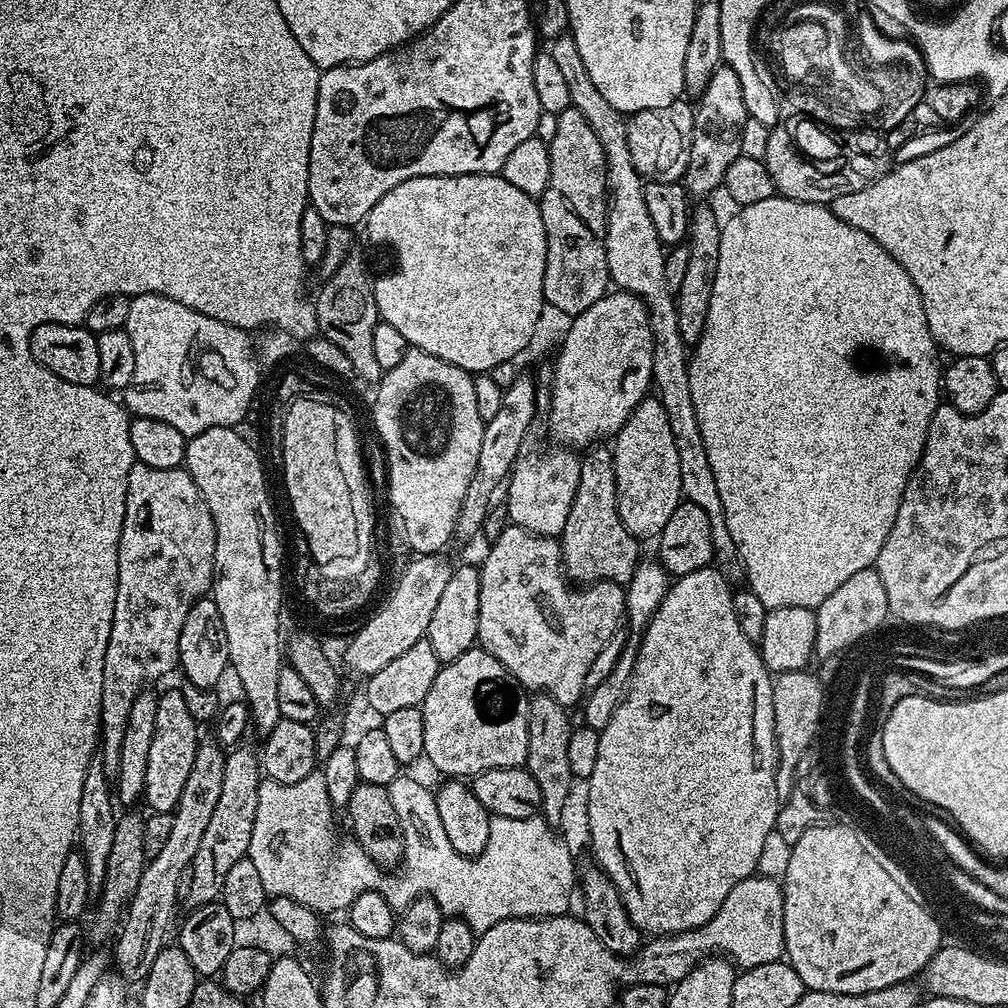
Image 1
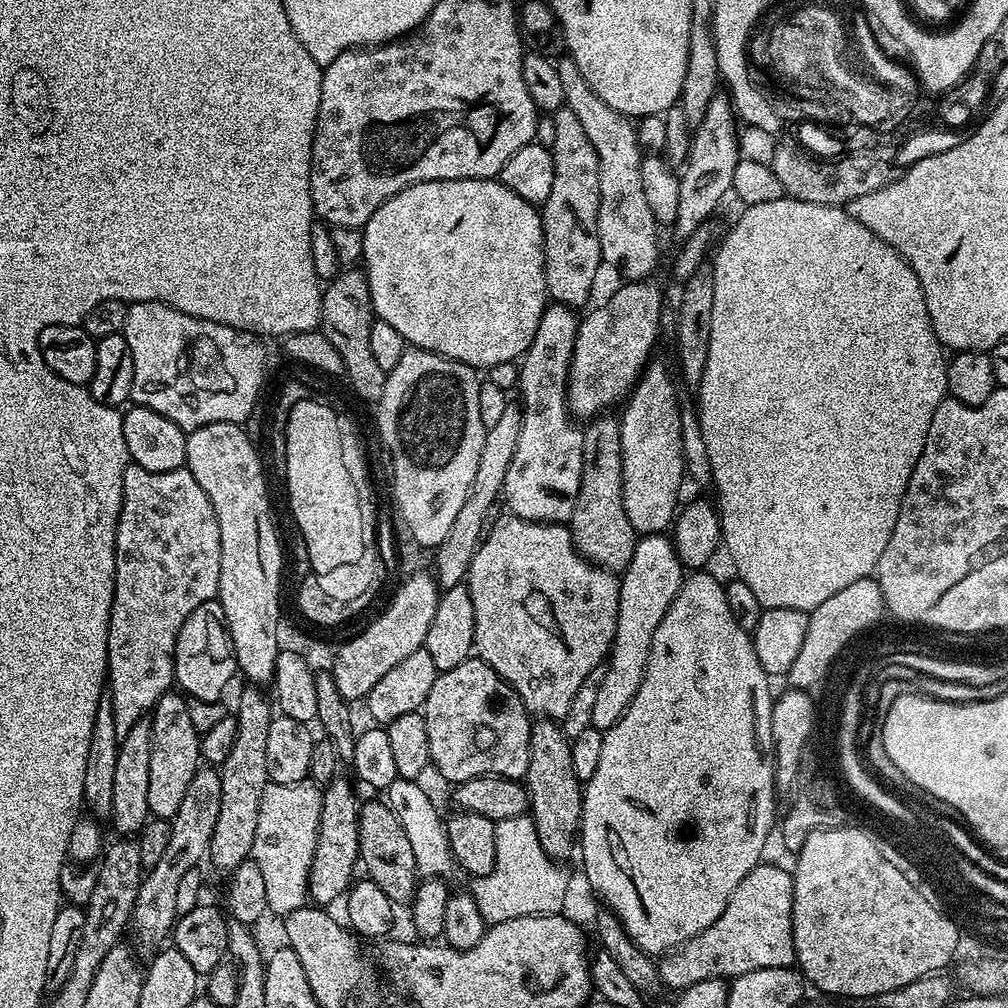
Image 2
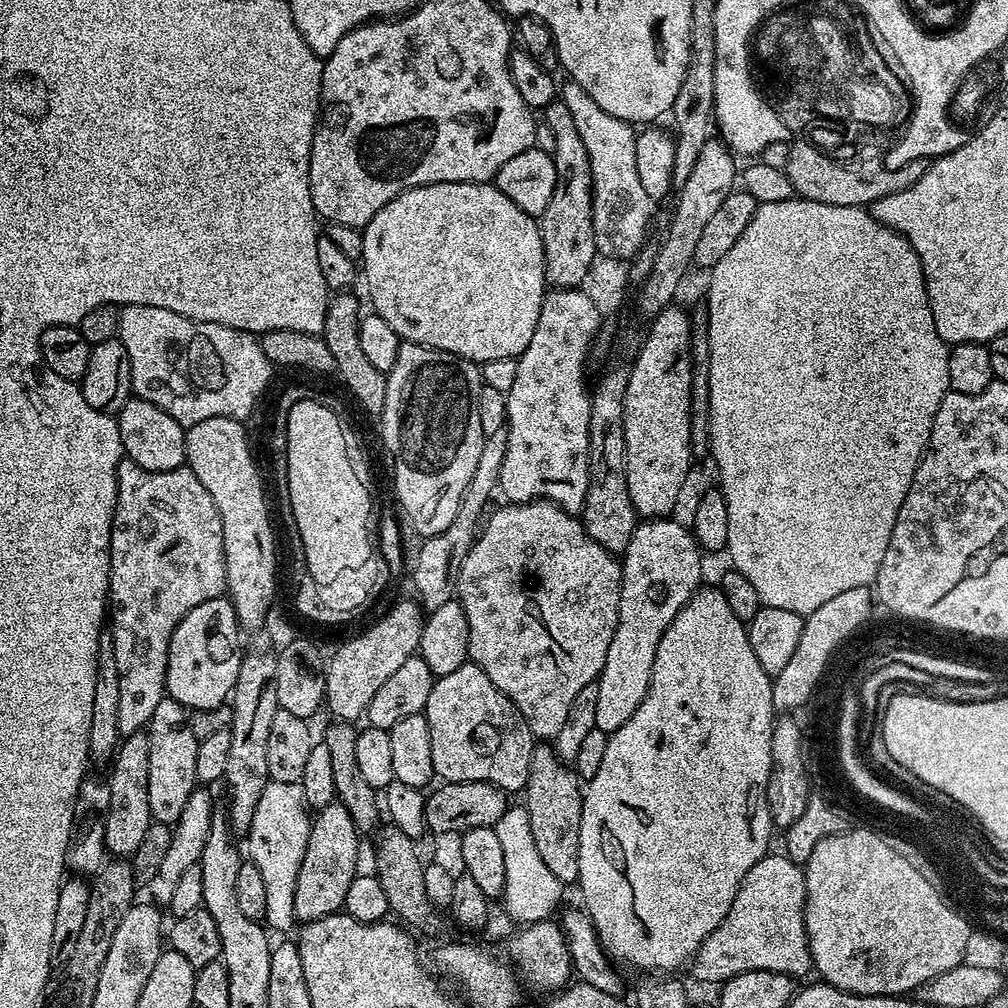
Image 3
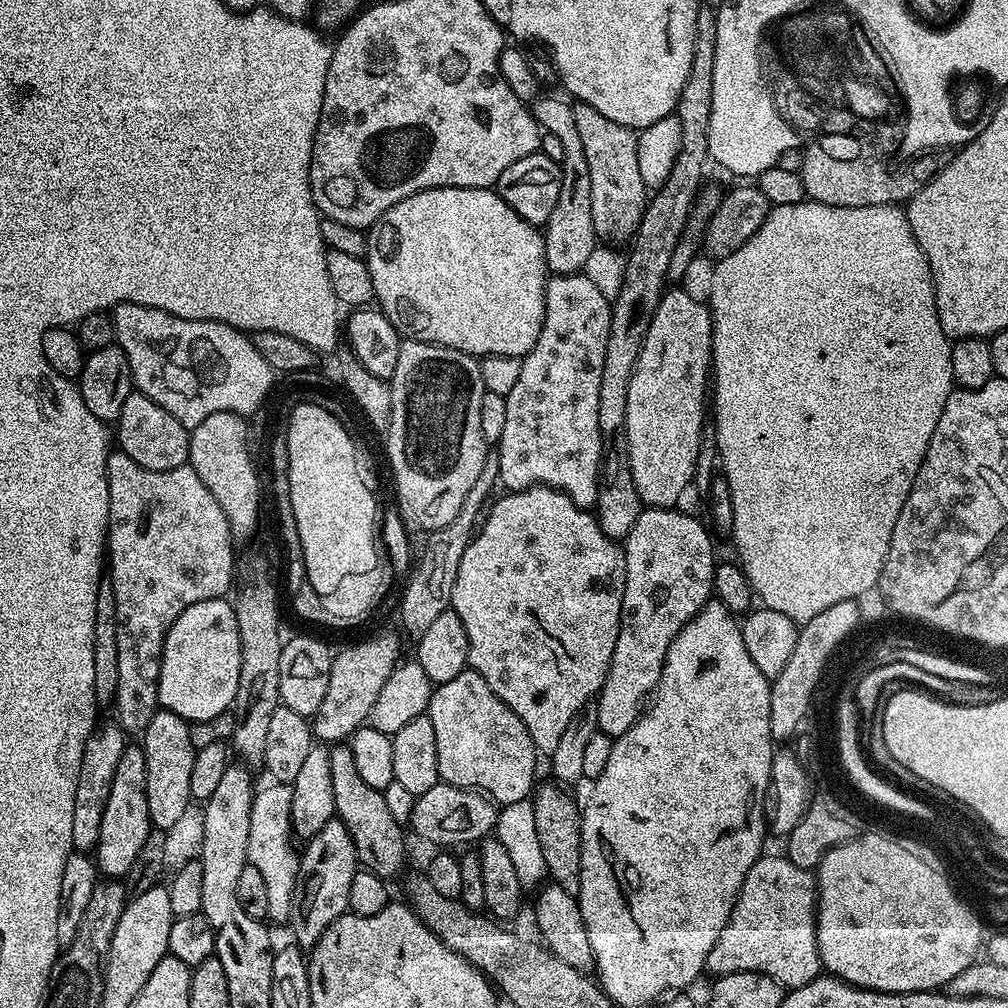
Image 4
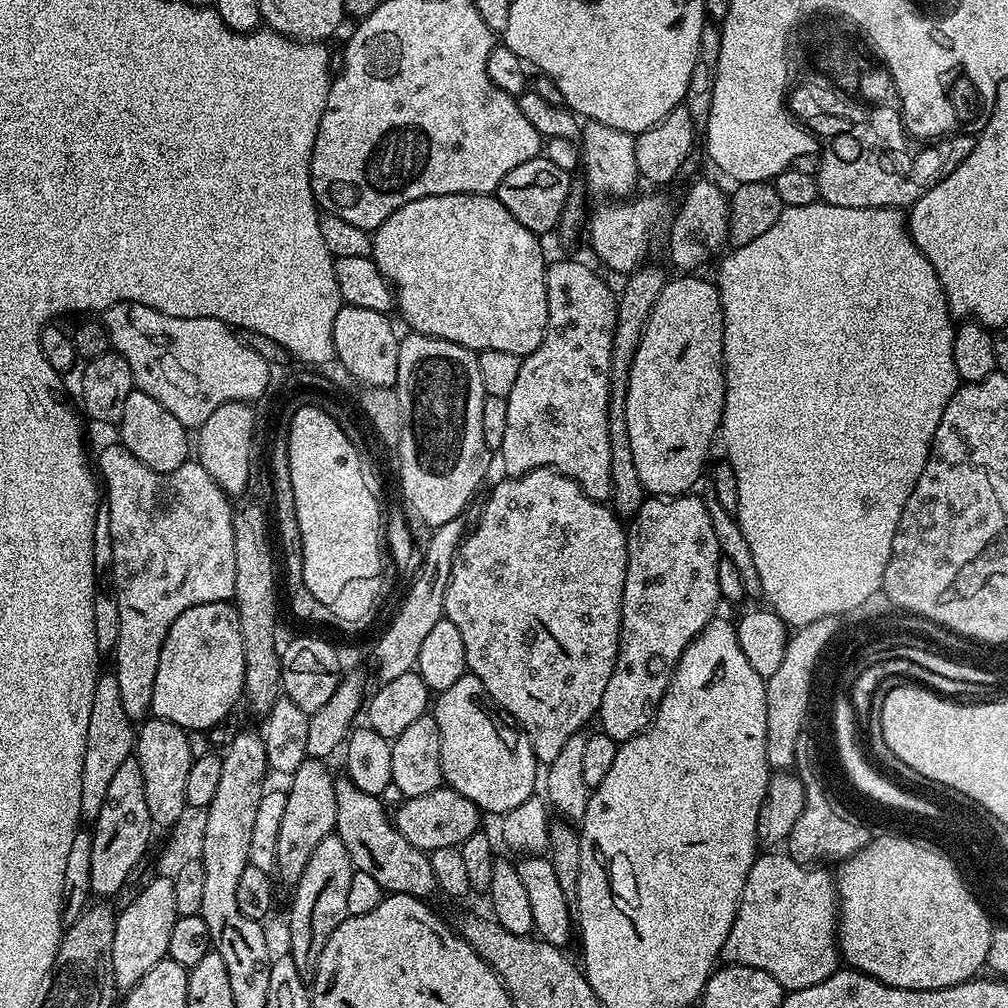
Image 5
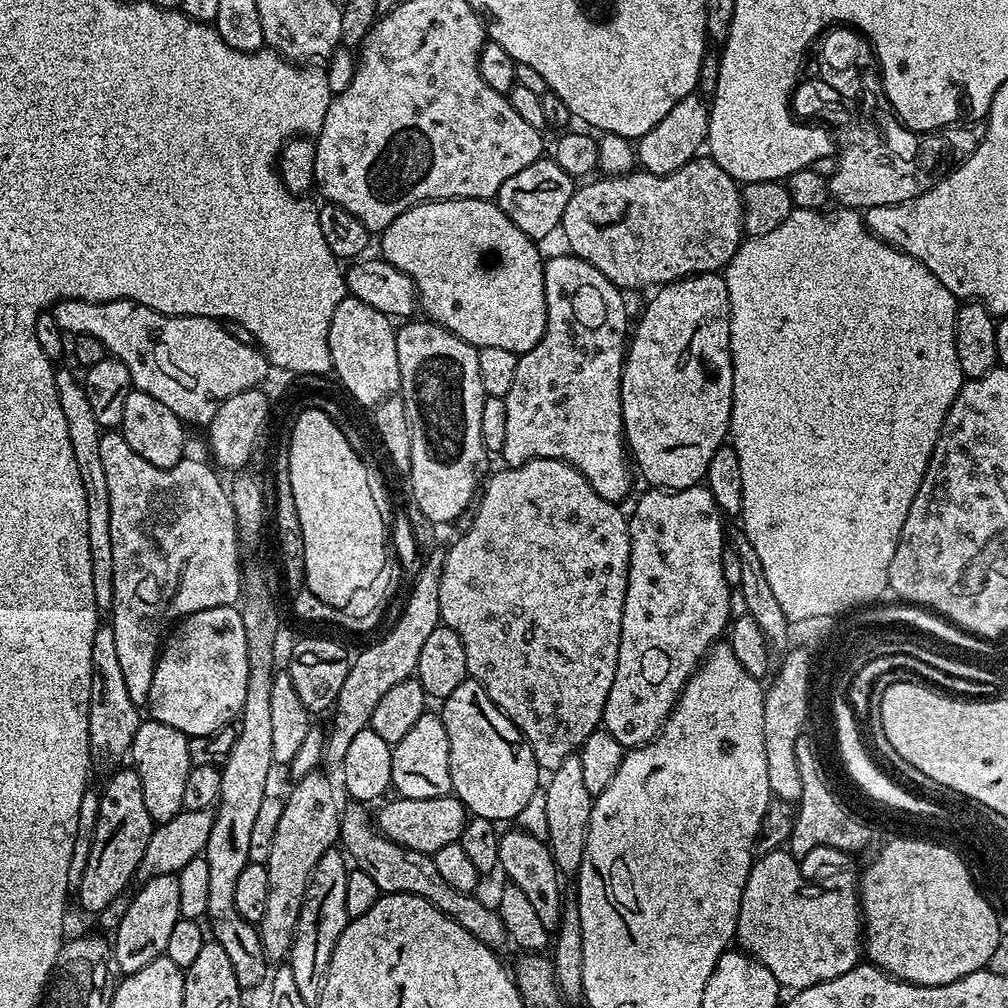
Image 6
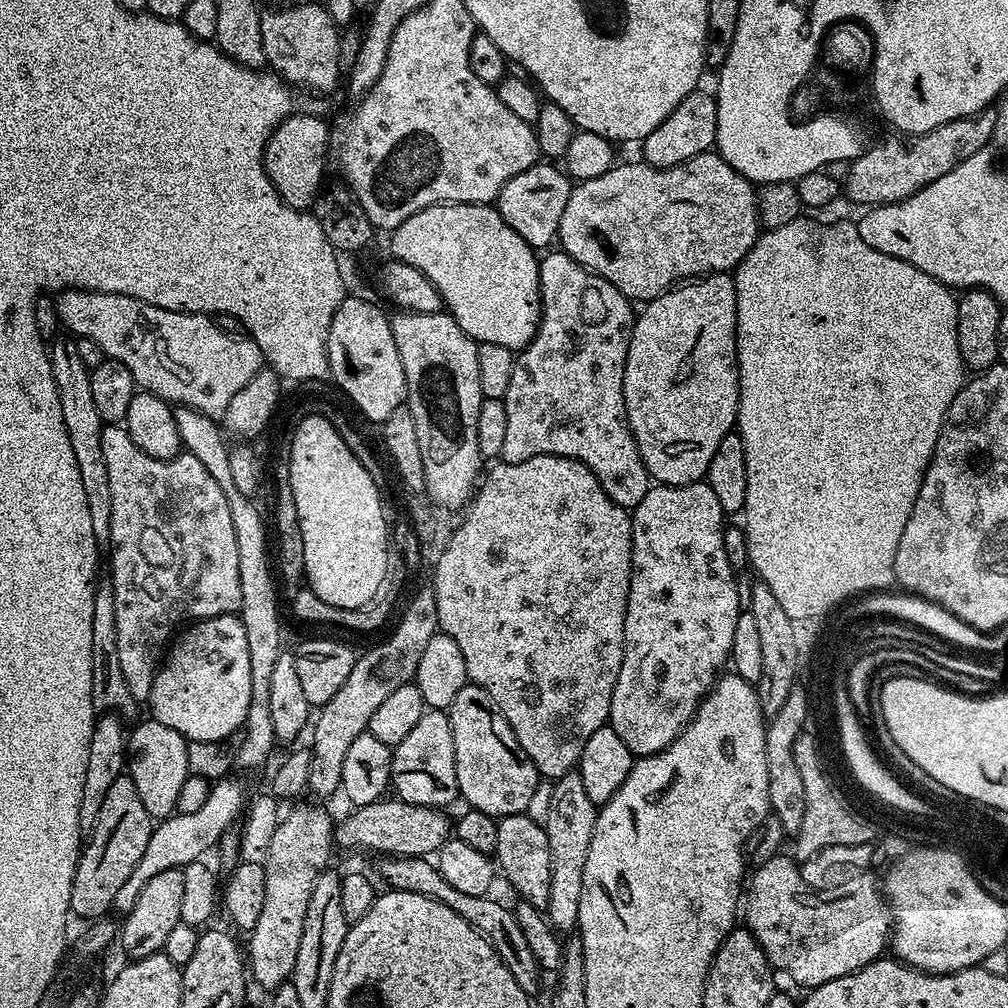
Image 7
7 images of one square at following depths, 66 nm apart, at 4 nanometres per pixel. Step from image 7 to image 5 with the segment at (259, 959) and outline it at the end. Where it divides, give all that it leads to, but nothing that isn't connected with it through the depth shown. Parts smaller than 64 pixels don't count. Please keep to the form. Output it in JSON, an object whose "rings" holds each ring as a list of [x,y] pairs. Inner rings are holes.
{"rings":[[[306,759],[302,762],[302,766],[298,766],[298,770],[292,773],[290,777],[290,783],[292,785],[286,788],[286,811],[282,813],[282,830],[278,830],[278,850],[276,851],[276,867],[274,869],[275,875],[278,877],[280,875],[280,880],[288,886],[294,886],[298,882],[298,878],[302,878],[302,870],[306,870],[306,862],[310,862],[310,854],[314,854],[314,849],[317,848],[318,842],[322,842],[322,838],[333,835],[334,829],[336,827],[336,803],[334,802],[334,786],[336,785],[336,780],[332,772],[327,768],[327,763],[324,760],[314,760]]]}

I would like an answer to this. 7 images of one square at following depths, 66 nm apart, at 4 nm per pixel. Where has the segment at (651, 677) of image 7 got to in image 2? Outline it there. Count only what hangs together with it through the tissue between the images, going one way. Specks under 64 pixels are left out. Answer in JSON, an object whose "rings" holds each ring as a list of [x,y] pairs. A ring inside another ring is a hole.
{"rings":[[[644,534],[637,539],[633,557],[620,576],[616,638],[612,641],[612,650],[606,660],[606,678],[602,678],[602,687],[598,689],[594,701],[592,727],[606,730],[614,726],[622,714],[626,714],[632,699],[638,694],[638,688],[642,686],[650,646],[654,642],[654,630],[658,630],[685,579],[686,569],[678,558],[676,545],[667,535]]]}

